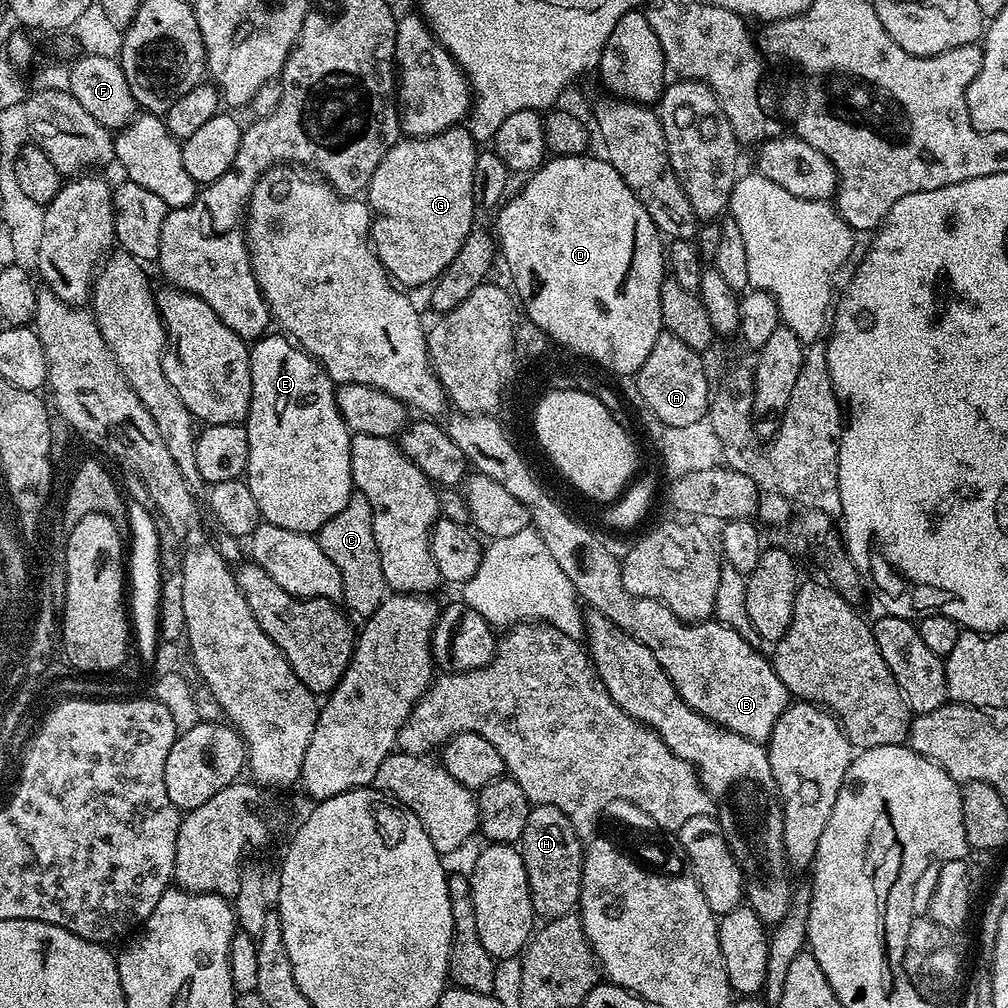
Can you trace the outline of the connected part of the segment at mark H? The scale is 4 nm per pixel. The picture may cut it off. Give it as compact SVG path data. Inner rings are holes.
M537 804L529 807L526 830L518 842L518 851L526 866L526 882L530 890L532 911L541 921L557 920L573 915L580 903L582 862L585 845L570 826L570 818L556 806Z

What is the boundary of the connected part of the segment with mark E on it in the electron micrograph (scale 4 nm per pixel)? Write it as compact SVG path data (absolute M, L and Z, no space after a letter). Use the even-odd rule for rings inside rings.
M272 335L255 341L248 353L252 401L246 421L250 442L246 479L258 502L260 515L267 523L286 530L316 534L352 497L350 446L353 433L347 430L337 385L328 377L320 361L289 337Z

